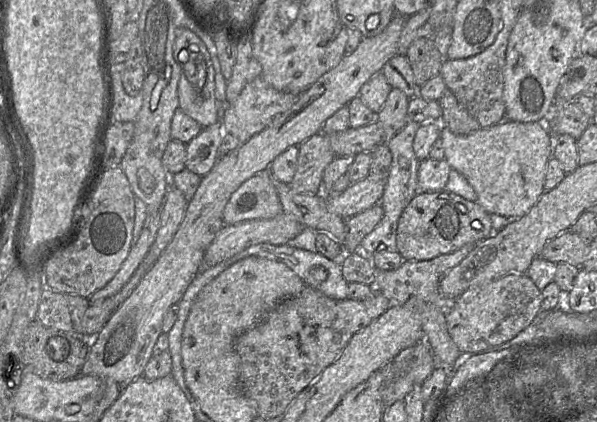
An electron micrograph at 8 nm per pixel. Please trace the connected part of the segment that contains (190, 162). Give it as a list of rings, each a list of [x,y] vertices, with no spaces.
[[[220,122],[203,128],[186,146],[185,168],[202,179],[215,166],[221,141]]]

